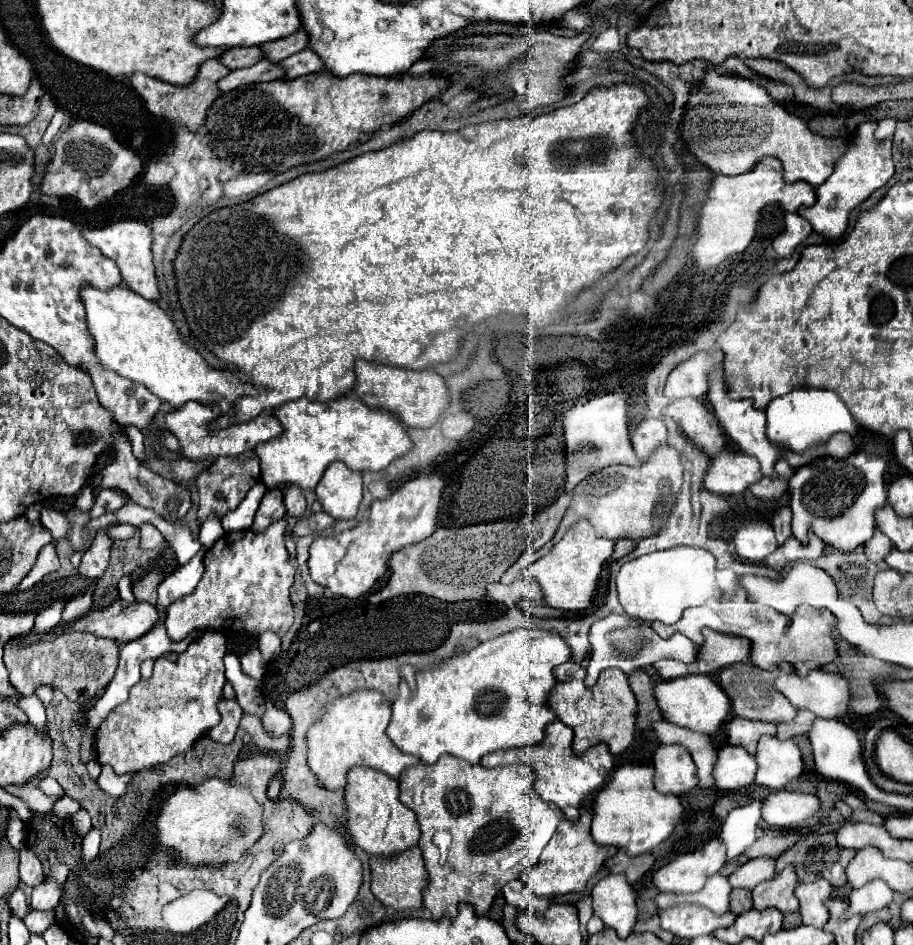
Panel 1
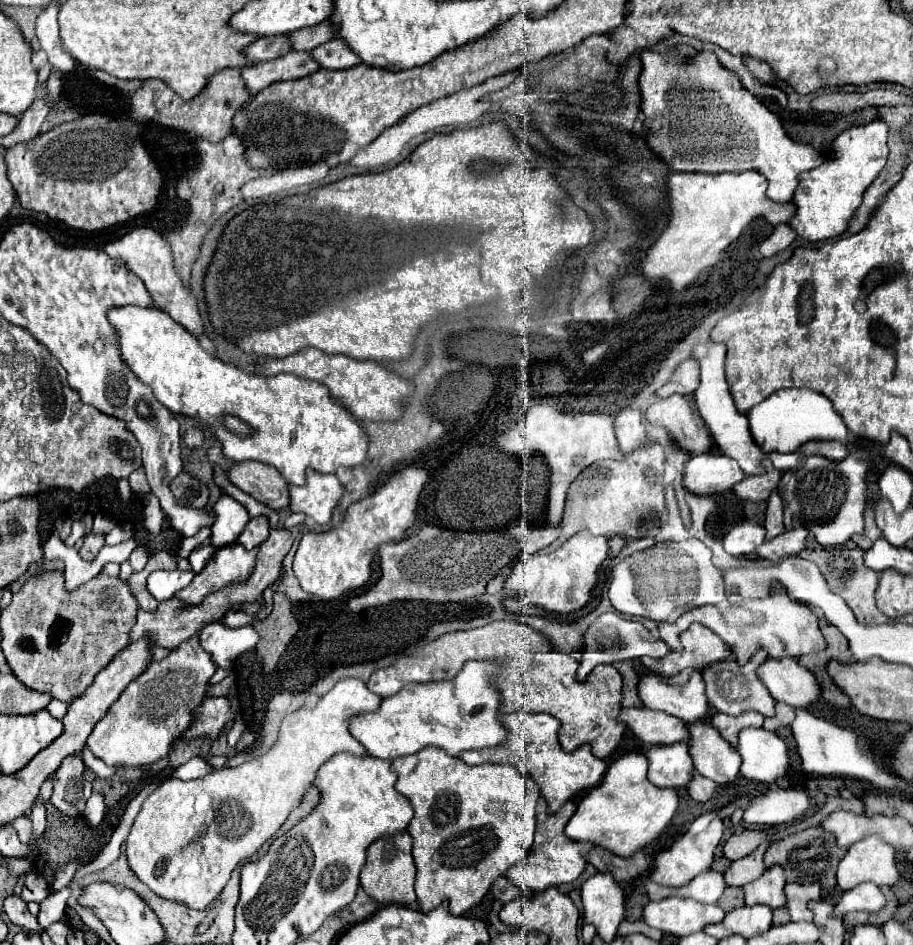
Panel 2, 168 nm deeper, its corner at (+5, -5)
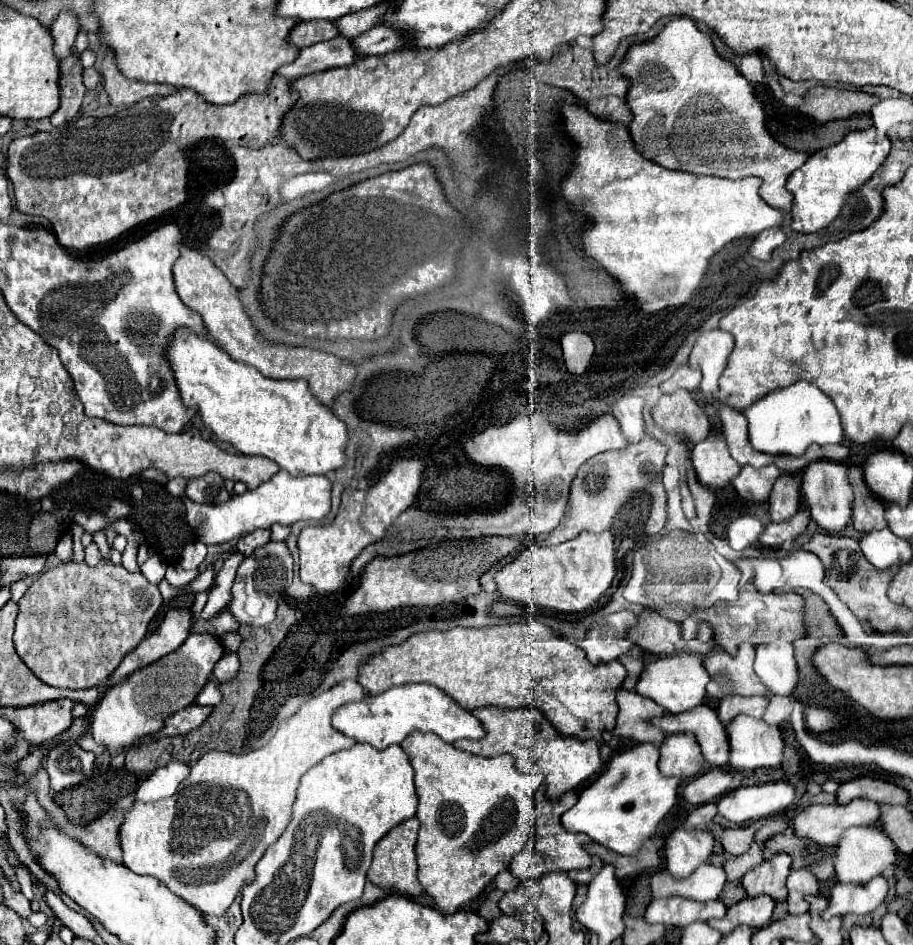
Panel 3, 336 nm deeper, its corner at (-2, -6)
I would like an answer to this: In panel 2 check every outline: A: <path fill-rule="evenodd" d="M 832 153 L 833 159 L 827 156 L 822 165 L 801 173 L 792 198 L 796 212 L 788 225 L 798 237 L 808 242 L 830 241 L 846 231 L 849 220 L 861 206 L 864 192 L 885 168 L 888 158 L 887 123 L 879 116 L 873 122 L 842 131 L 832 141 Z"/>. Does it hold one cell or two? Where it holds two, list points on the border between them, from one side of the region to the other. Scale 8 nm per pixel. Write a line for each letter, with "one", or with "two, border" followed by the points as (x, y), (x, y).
A: one

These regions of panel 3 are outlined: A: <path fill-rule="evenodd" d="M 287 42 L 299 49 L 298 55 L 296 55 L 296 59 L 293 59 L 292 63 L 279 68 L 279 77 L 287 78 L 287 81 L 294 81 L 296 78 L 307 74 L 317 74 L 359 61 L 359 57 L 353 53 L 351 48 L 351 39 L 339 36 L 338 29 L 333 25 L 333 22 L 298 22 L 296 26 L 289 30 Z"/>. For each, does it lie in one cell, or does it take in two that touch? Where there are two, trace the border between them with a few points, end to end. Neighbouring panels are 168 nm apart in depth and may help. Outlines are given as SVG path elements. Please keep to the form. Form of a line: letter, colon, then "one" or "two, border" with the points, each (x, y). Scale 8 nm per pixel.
A: two, border (338, 35), (318, 41), (299, 49)

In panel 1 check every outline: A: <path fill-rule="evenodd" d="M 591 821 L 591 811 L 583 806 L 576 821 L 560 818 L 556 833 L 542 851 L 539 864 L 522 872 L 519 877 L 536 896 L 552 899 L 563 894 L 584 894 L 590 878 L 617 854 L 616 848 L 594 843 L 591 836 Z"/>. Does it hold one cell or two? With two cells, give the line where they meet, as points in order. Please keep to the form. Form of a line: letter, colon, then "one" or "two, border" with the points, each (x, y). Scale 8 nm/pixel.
A: one

